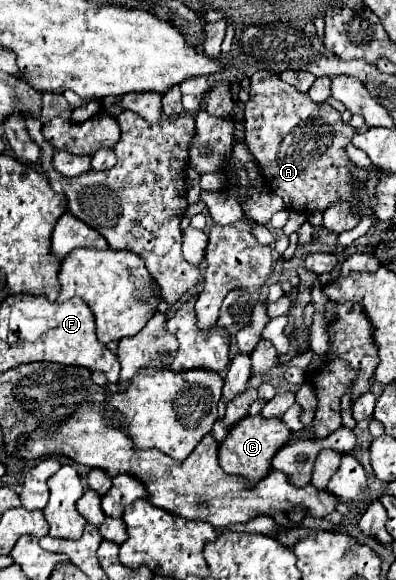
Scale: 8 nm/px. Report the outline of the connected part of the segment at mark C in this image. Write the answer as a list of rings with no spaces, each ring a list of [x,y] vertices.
[[[260,414],[258,416],[246,416],[242,418],[236,428],[232,428],[226,436],[226,440],[220,446],[220,466],[234,476],[242,476],[248,486],[256,486],[262,478],[266,478],[266,474],[272,468],[272,458],[276,456],[276,452],[288,444],[292,430],[280,420],[280,418],[272,418],[272,420],[264,420]]]

